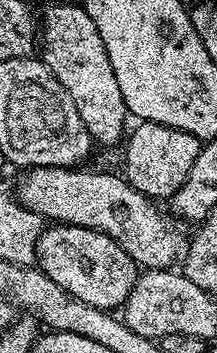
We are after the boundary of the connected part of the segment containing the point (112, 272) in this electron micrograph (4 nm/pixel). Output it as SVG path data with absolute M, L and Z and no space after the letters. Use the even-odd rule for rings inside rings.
M68 223L44 226L35 253L39 270L45 272L53 281L57 281L61 289L65 289L85 305L93 305L102 311L114 312L122 308L141 274L140 268L131 260L129 253L125 253L125 249L121 249L121 245L113 241L113 237Z

